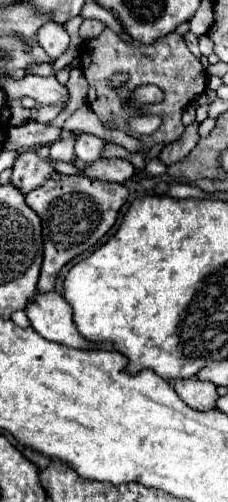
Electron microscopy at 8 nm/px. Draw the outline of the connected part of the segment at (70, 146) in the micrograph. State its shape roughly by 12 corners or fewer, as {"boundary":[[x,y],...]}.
{"boundary":[[75,139],[56,141],[49,158],[67,163],[75,160]]}

